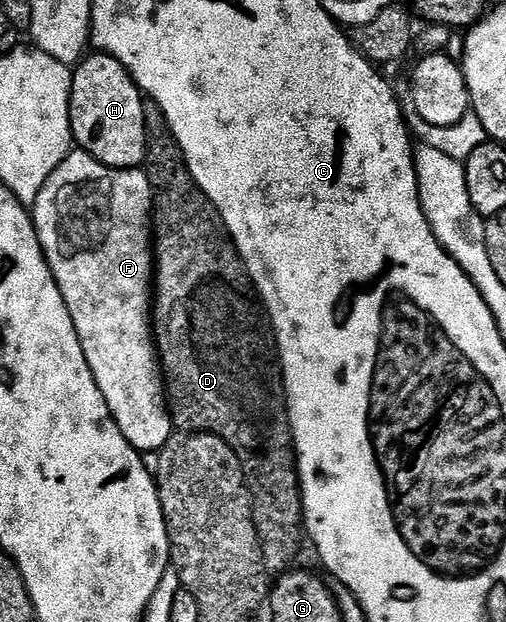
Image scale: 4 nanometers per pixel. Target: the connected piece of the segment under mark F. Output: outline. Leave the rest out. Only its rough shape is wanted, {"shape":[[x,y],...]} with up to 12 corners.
{"shape":[[71,150],[32,207],[114,423],[175,433],[154,186]]}

